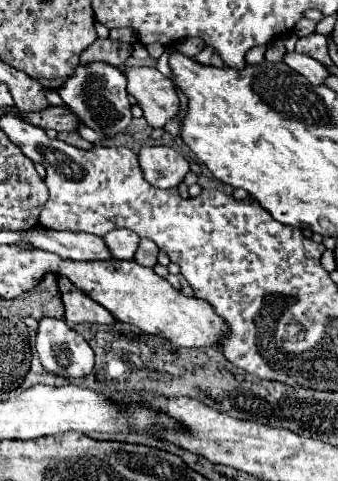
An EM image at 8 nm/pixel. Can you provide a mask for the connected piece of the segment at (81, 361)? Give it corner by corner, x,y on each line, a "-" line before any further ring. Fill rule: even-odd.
41,319
37,351
47,373
57,377
85,377
93,371
95,353
89,343
59,319

